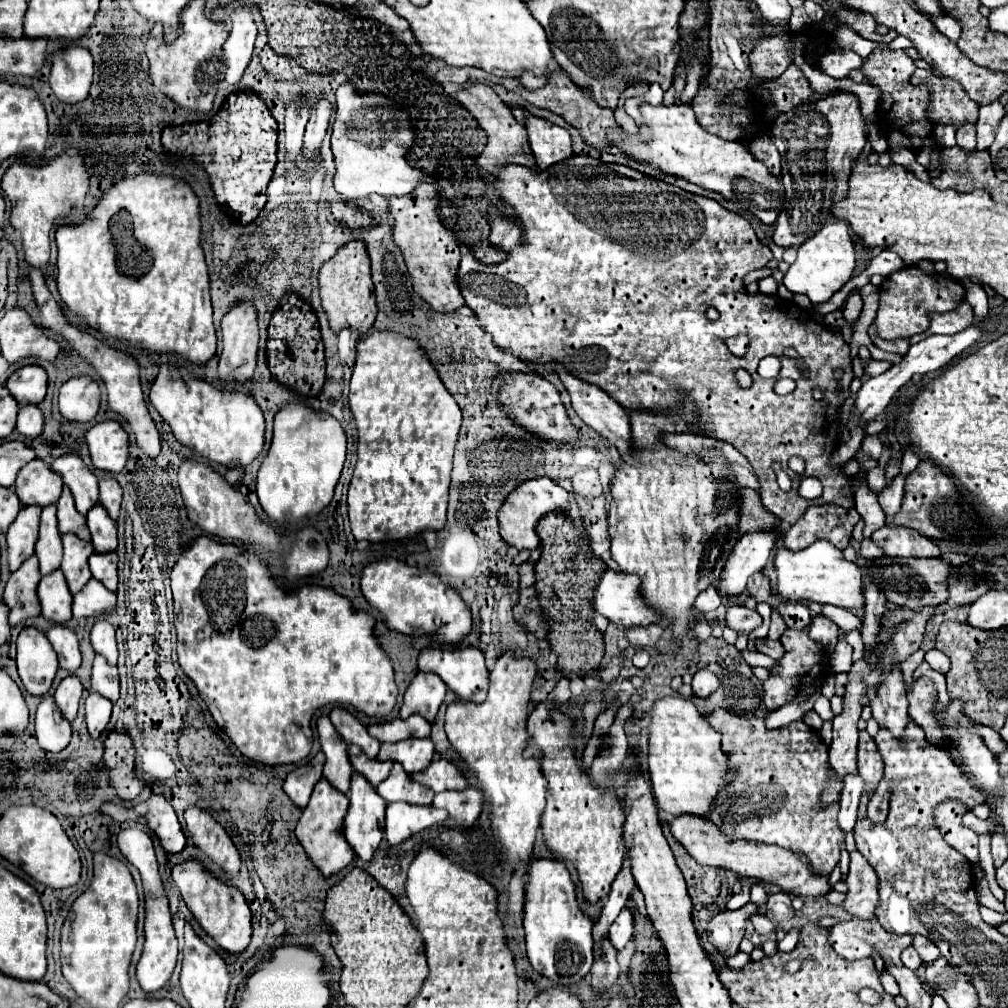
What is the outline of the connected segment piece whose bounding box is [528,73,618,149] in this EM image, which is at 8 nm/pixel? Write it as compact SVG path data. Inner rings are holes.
M558 73L558 75L550 75L548 83L544 85L544 89L538 89L534 93L528 93L528 101L536 107L544 107L550 109L552 113L564 117L570 125L574 125L576 129L580 129L580 135L584 137L584 141L588 145L592 145L594 149L604 149L610 147L606 143L606 127L618 127L618 123L614 121L612 109L608 107L600 107L588 93L584 93L578 85L572 83L572 79L566 73Z

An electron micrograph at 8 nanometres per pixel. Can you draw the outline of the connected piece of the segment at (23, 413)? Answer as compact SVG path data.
M20 407L16 429L24 437L28 437L28 439L38 437L42 433L42 425L44 425L44 417L42 417L40 407Z

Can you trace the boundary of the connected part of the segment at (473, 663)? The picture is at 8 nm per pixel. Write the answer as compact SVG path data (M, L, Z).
M426 649L418 657L418 669L424 673L436 673L446 687L462 701L472 701L472 703L482 703L486 699L488 691L488 669L484 665L484 655L474 649L454 649L454 651L440 651L440 649Z

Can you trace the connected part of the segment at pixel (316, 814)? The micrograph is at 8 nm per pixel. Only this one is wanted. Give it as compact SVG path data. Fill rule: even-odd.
M320 779L316 783L310 803L302 811L302 817L294 831L294 835L302 843L308 859L318 867L318 871L324 877L330 877L330 875L342 871L354 859L354 849L348 847L348 843L342 835L342 819L346 815L346 807L348 807L348 797L344 793L336 791L326 779Z

